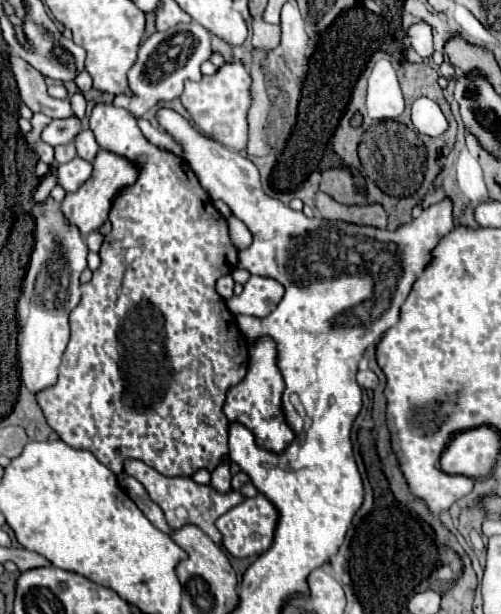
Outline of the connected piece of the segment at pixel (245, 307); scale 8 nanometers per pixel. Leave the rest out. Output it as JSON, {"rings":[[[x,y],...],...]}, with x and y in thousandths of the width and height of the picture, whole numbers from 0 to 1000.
{"rings":[[[503,450],[491,459],[487,476],[479,482],[467,482],[455,489],[455,502],[471,511],[531,515],[559,492],[563,479],[567,479],[567,469],[551,456]]]}

